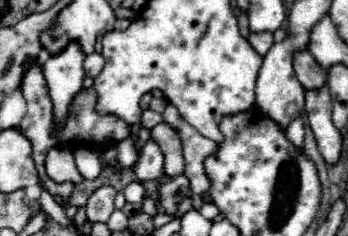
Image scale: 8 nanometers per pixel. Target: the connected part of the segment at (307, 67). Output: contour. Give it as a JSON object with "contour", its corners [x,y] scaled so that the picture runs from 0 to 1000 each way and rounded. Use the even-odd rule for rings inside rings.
{"contour":[[[853,216],[842,233],[842,292],[848,292],[859,352],[876,377],[911,377],[940,335],[940,301],[928,284],[917,284],[917,267],[905,267],[905,250],[888,216]]]}

